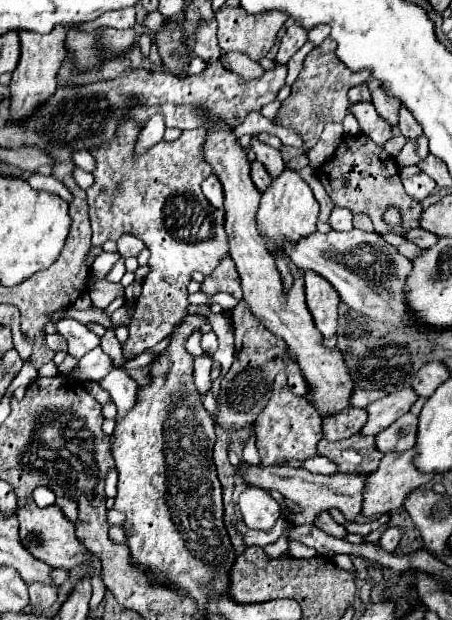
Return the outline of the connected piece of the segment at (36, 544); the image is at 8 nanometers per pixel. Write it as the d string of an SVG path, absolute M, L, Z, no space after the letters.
M26 499L18 509L18 521L20 521L20 541L22 545L40 561L44 561L50 567L70 569L88 559L86 547L74 537L74 523L68 521L62 511L56 505L50 505L46 509L38 509L32 499Z

